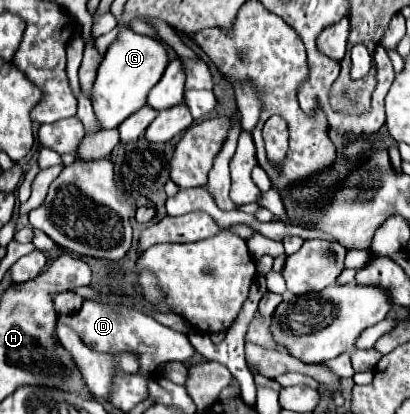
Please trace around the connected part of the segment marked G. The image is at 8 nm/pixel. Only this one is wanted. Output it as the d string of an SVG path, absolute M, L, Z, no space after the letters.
M132 29L122 31L122 35L118 35L118 39L110 45L110 51L106 51L94 81L92 105L102 129L118 127L126 117L130 117L134 111L146 105L150 89L154 87L154 83L158 83L168 63L168 51L160 41L146 35L138 35Z

